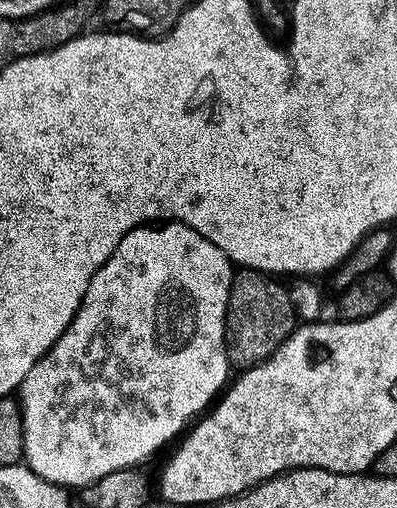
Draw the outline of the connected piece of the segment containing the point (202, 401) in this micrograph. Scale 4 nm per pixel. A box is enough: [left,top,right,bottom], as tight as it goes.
[18,222,234,490]

